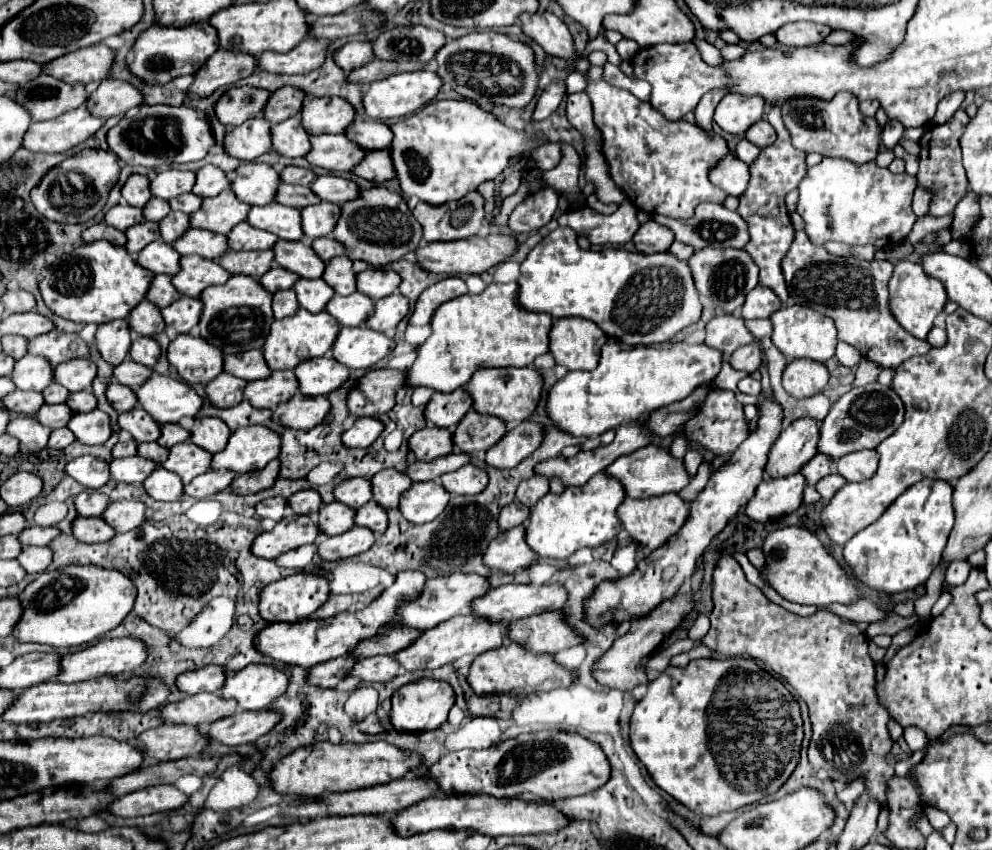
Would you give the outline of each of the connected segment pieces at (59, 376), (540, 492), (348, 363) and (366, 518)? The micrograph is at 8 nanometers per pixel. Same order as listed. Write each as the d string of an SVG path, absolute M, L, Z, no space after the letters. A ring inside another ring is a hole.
M74 358L54 368L54 382L62 384L70 392L88 390L96 376L96 366L88 358Z
M532 476L524 480L516 490L516 500L532 508L544 494L548 494L548 480L544 476Z
M366 326L342 328L334 340L332 354L346 368L370 368L388 356L394 348L394 340L374 332Z
M370 500L362 508L356 510L354 524L370 528L376 536L382 536L388 526L388 514L384 508L378 508L378 504L374 504L374 500Z

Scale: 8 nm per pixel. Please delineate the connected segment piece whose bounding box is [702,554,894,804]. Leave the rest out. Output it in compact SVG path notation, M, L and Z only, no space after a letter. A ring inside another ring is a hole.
M722 554L716 562L712 602L712 626L702 644L716 656L760 660L794 686L798 696L808 704L812 722L810 766L822 768L832 780L848 784L864 778L866 792L884 804L886 780L894 774L894 768L886 760L894 740L886 728L890 714L876 700L876 666L868 656L866 634L854 622L842 620L822 608L804 618L776 606L758 586L746 580L740 564L728 554Z

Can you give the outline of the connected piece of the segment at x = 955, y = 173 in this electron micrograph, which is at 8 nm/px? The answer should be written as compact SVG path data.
M960 108L948 124L932 126L924 132L920 140L920 172L918 172L918 186L928 188L932 192L930 202L930 216L946 216L952 214L956 204L968 194L968 179L962 166L962 152L960 152L960 136L964 134L970 116Z

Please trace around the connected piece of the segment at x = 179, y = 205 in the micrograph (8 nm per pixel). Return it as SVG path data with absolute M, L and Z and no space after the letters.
M188 192L188 194L182 194L182 196L172 198L168 204L170 204L172 210L182 210L182 212L190 214L190 212L196 212L202 206L202 198L200 196L194 196L192 192Z

